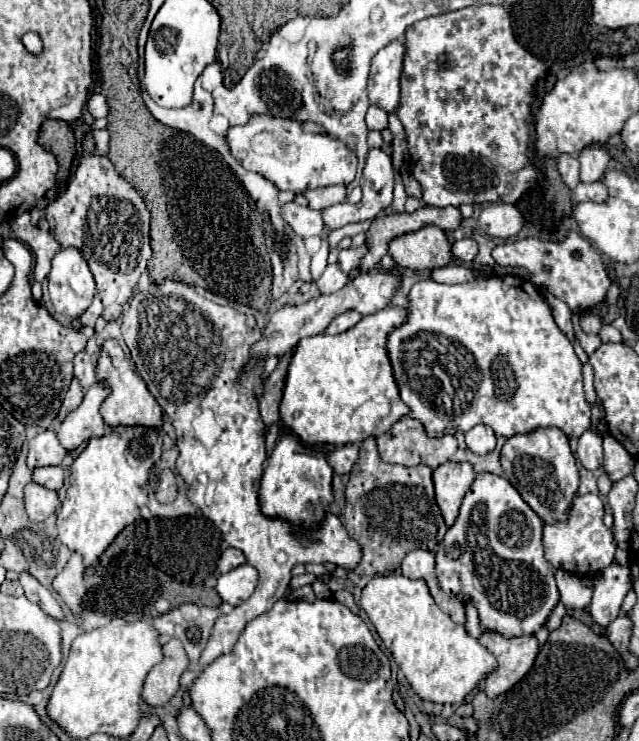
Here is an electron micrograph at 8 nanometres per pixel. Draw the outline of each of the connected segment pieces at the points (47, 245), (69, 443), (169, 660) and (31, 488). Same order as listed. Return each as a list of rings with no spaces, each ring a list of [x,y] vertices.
[[[23,213],[21,217],[15,217],[11,221],[11,231],[15,237],[23,243],[29,245],[29,249],[35,253],[35,267],[33,267],[33,299],[41,301],[41,281],[49,275],[51,271],[51,259],[55,253],[59,253],[59,245],[55,237],[47,229],[33,227],[29,221],[29,213]]]
[[[97,381],[85,393],[83,403],[63,419],[63,423],[57,429],[57,437],[67,451],[77,449],[91,437],[101,437],[105,433],[105,423],[99,413],[99,407],[109,393],[111,389],[105,383]]]
[[[169,639],[161,647],[163,661],[157,663],[145,677],[143,685],[143,701],[155,707],[165,707],[169,699],[179,689],[179,677],[189,667],[189,659],[183,651],[183,645],[179,639]]]
[[[29,483],[25,489],[25,509],[31,521],[45,521],[59,507],[57,491],[45,489],[43,485]]]

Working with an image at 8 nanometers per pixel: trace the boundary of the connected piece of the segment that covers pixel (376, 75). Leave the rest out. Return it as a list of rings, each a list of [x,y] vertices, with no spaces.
[[[397,41],[383,47],[371,63],[369,77],[369,103],[381,107],[387,113],[395,113],[399,107],[399,75],[403,69],[403,49],[397,53]]]

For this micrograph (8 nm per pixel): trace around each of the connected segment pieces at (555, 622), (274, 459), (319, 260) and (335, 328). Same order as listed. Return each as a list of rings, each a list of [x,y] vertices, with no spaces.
[[[559,603],[555,609],[553,609],[553,613],[551,613],[551,617],[549,617],[549,631],[555,631],[559,625],[561,625],[561,621],[563,621],[563,617],[565,617],[565,613],[567,613],[567,609],[565,609],[565,605],[563,603]]]
[[[293,433],[283,435],[273,453],[269,455],[261,479],[261,511],[269,517],[287,519],[293,525],[303,525],[303,529],[311,529],[323,521],[329,505],[333,501],[331,477],[333,469],[329,467],[323,453],[301,453],[295,449],[307,449]]]
[[[325,237],[323,243],[321,243],[321,249],[311,259],[311,281],[317,281],[321,277],[321,273],[325,271],[327,255],[329,255],[329,243],[327,243],[327,237]]]
[[[351,309],[351,311],[345,311],[345,313],[337,315],[337,317],[329,323],[329,327],[325,329],[325,333],[329,333],[329,335],[343,333],[343,331],[351,329],[359,319],[361,319],[361,313],[357,313],[357,311],[353,311],[353,309]]]

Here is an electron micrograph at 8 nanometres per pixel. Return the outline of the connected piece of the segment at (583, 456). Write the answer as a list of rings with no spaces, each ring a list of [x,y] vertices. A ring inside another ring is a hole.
[[[585,431],[579,437],[575,457],[581,461],[585,469],[597,469],[603,465],[603,447],[601,447],[601,435],[593,431]]]

